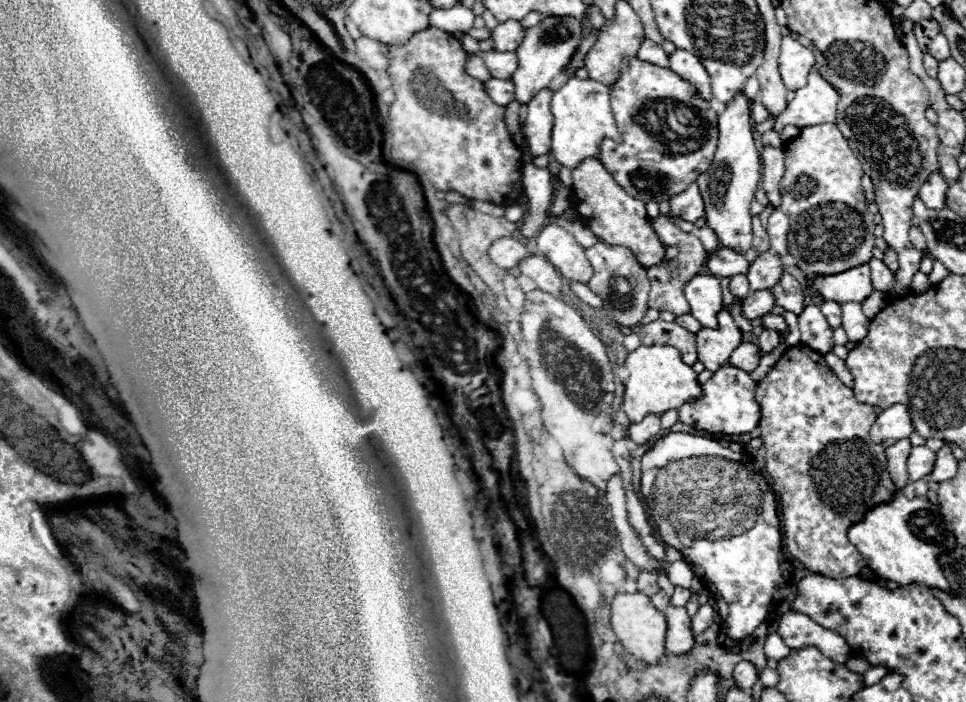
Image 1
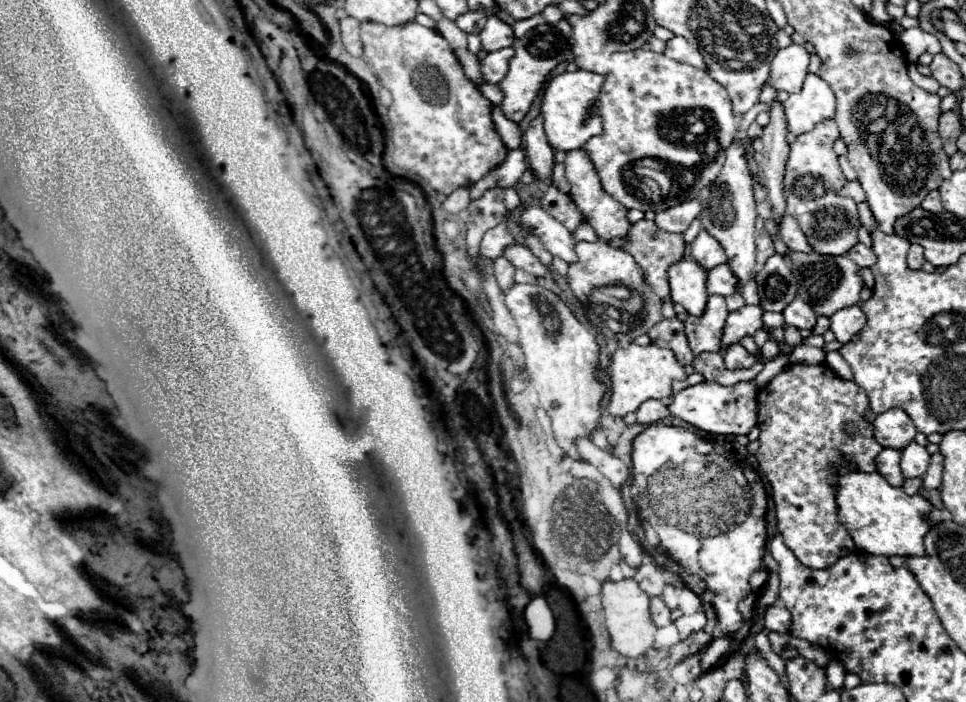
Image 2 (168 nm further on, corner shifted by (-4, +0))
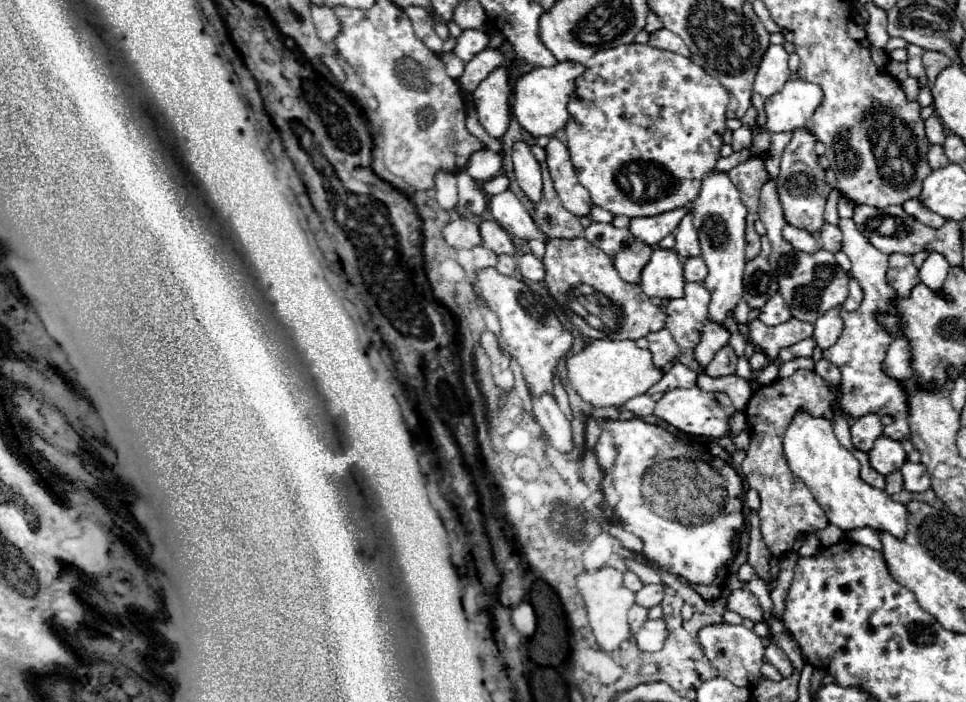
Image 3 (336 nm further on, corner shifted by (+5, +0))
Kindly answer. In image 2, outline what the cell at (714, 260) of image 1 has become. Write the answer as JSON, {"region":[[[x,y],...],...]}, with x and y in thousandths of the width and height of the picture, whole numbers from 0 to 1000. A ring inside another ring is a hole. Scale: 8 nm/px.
{"region":[[[725,328],[725,333],[714,348],[714,365],[727,379],[727,382],[739,382],[743,376],[752,376],[752,362],[747,359],[747,350],[743,342],[739,342],[731,328]]]}

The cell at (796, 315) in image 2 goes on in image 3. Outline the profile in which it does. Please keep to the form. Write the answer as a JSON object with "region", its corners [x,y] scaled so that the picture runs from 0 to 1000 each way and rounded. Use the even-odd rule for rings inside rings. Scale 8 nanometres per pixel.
{"region":[[[804,419],[800,422],[800,427],[796,427],[796,433],[792,433],[792,439],[786,442],[786,456],[796,462],[796,464],[806,464],[811,459],[817,459],[819,456],[819,444],[817,444],[817,436],[813,433],[811,422]]]}

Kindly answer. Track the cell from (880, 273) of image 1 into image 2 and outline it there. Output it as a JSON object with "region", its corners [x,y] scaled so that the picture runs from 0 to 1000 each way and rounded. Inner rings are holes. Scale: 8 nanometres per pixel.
{"region":[[[888,345],[888,348],[884,348],[884,353],[880,353],[880,359],[876,362],[880,370],[884,370],[888,379],[903,379],[905,376],[905,370],[907,370],[907,365],[905,365],[905,359],[901,356],[901,353],[896,353],[892,345]]]}

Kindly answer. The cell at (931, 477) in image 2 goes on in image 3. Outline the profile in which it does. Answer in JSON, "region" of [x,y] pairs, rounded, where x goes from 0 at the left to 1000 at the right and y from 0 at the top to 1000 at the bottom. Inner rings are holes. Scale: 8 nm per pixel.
{"region":[[[937,658],[933,667],[939,701],[958,701],[964,692],[964,678],[953,658]]]}

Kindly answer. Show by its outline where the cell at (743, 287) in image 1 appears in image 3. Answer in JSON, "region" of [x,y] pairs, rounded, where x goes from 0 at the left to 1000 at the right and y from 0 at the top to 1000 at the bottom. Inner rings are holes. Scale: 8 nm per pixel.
{"region":[[[724,365],[713,368],[713,370],[707,376],[707,382],[709,382],[709,399],[711,399],[711,402],[730,402],[732,379],[730,379],[730,373],[728,373]]]}

